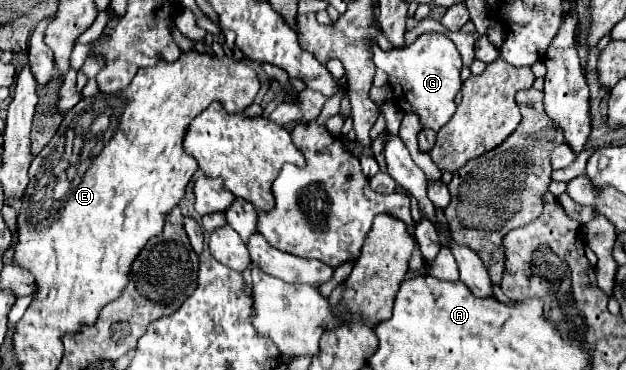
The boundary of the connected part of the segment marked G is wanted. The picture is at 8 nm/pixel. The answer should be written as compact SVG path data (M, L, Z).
M424 32L410 46L382 52L374 48L374 62L388 74L388 84L394 92L394 102L404 112L418 112L424 128L438 132L456 110L456 94L462 90L462 58L456 44L440 32Z

